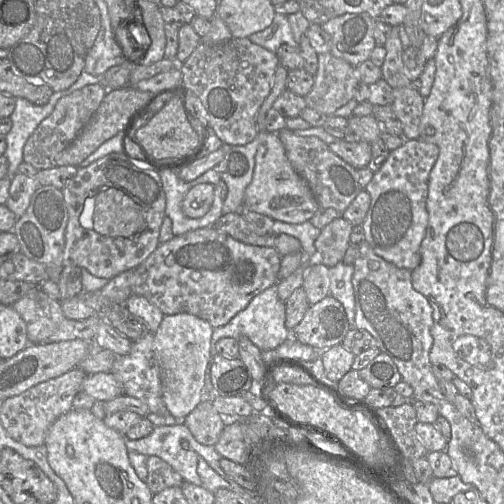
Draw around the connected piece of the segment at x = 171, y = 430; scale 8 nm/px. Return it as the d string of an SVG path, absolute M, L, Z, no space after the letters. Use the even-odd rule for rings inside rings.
M184 423L154 426L148 436L131 440L123 436L127 451L143 454L147 457L157 456L168 463L184 481L194 485L203 485L197 472L199 455L191 449L194 436ZM181 441L188 441L190 448L184 449Z

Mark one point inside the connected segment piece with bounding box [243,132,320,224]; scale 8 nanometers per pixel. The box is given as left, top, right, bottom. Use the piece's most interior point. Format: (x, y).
(277, 191)

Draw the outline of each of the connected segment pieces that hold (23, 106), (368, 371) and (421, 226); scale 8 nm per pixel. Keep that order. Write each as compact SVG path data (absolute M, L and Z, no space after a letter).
M84 70L71 87L54 92L45 105L36 105L21 97L15 98L15 109L10 116L12 128L5 136L5 156L8 160L7 177L12 177L18 173L19 165L24 162L23 149L25 143L37 126L53 112L58 100L87 85L97 83L101 83L101 77L96 77Z
M383 352L358 373L371 388L376 389L394 388L402 380L393 360Z
M404 139L404 143L390 151L381 168L364 188L371 197L366 218L362 224L365 239L375 254L398 268L413 271L421 263L421 243L428 226L427 197L430 172L438 158L439 148L436 144L421 139Z

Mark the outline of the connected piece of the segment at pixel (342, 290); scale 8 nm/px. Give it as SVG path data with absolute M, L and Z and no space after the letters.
M342 261L329 268L330 294L338 300L345 309L347 320L355 327L355 297L352 285L354 265L346 265Z

